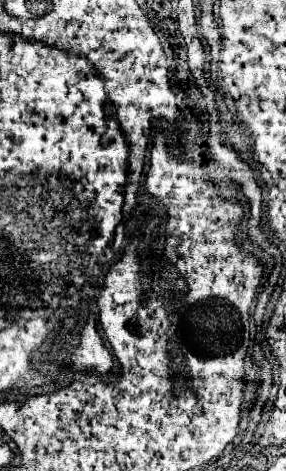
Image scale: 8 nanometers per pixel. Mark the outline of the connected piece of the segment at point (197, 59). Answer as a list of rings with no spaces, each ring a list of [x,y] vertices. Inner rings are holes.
[[[201,41],[194,42],[192,46],[188,46],[188,62],[190,62],[192,74],[196,74],[196,72],[200,72],[200,70],[202,70],[204,60],[206,60],[206,54],[204,54],[204,47]]]

